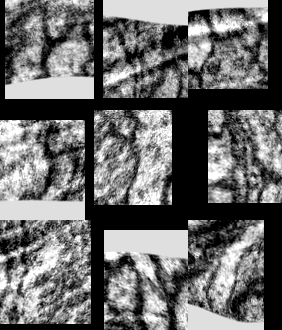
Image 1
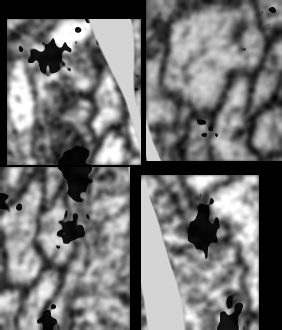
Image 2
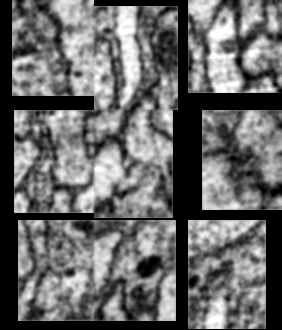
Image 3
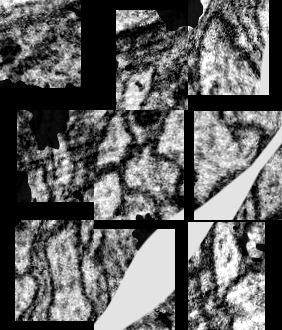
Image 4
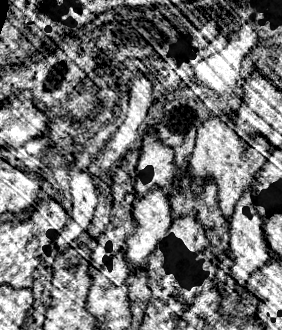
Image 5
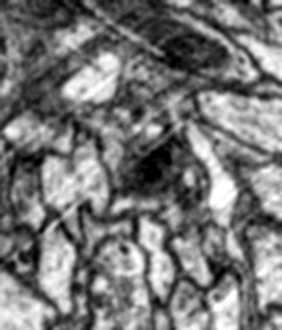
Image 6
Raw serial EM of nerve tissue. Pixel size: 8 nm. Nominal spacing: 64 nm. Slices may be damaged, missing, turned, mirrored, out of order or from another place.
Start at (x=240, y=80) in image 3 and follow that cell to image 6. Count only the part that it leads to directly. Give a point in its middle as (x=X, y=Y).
(x=56, y=254)

